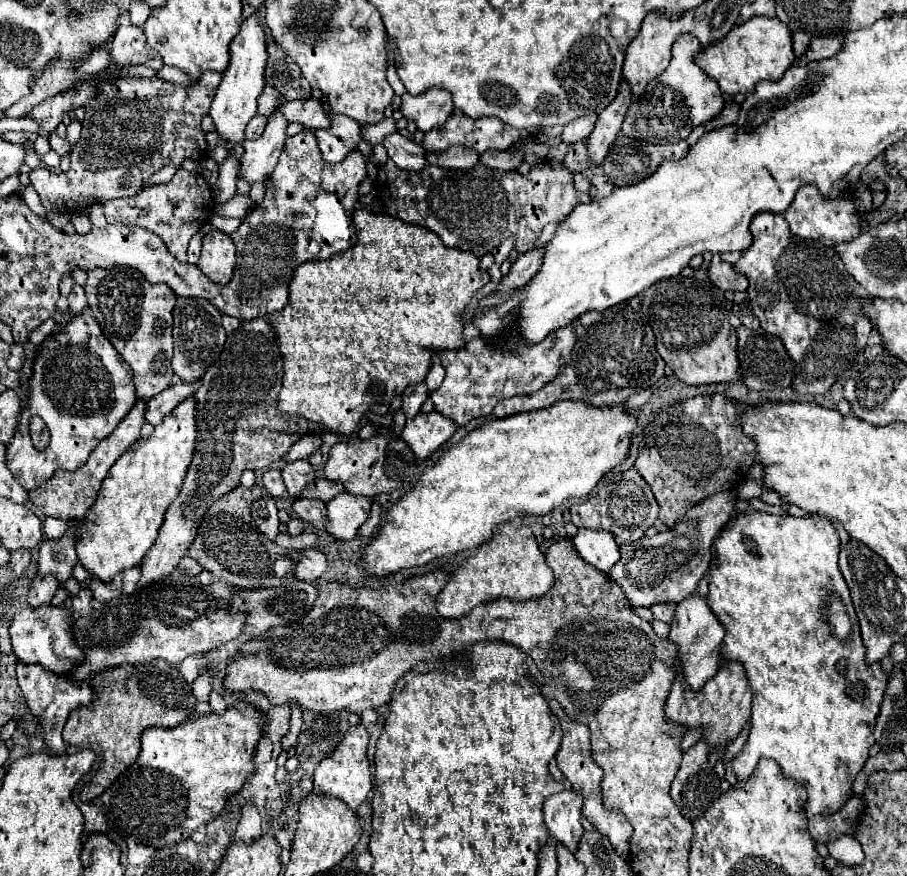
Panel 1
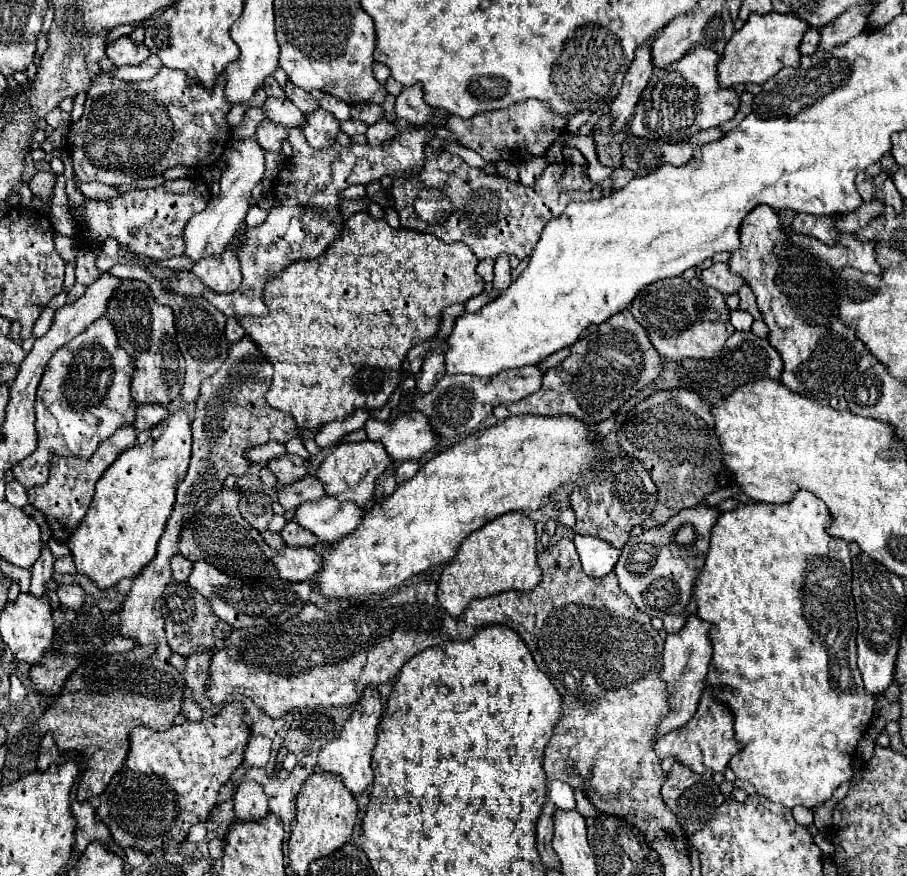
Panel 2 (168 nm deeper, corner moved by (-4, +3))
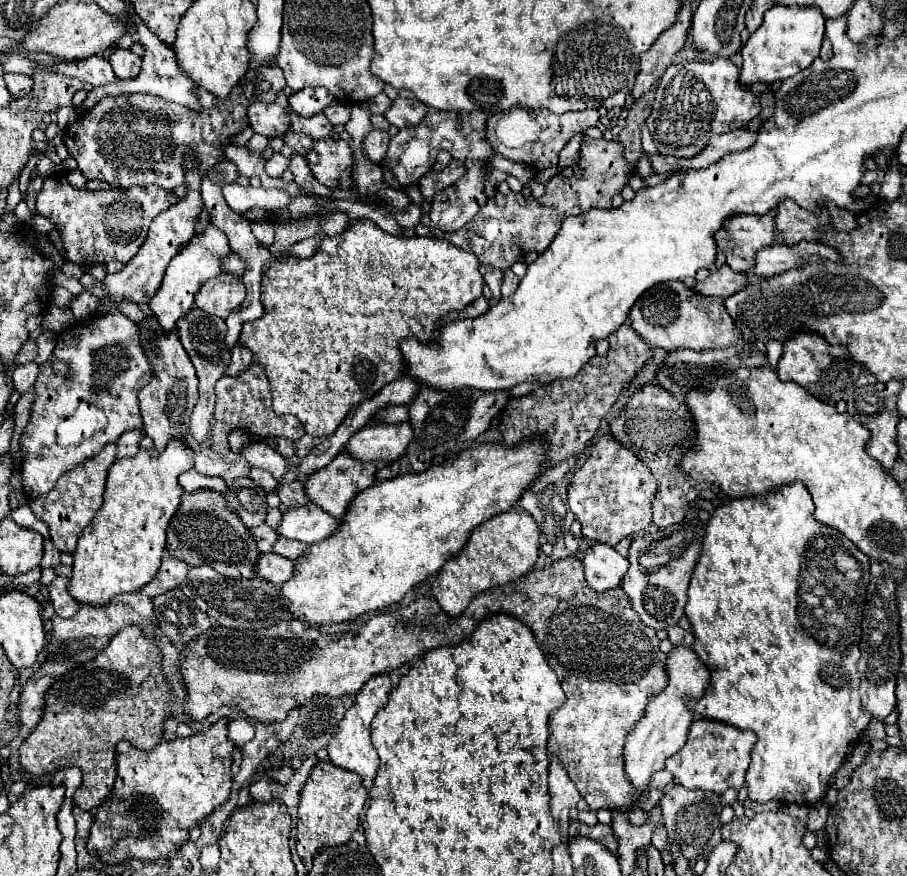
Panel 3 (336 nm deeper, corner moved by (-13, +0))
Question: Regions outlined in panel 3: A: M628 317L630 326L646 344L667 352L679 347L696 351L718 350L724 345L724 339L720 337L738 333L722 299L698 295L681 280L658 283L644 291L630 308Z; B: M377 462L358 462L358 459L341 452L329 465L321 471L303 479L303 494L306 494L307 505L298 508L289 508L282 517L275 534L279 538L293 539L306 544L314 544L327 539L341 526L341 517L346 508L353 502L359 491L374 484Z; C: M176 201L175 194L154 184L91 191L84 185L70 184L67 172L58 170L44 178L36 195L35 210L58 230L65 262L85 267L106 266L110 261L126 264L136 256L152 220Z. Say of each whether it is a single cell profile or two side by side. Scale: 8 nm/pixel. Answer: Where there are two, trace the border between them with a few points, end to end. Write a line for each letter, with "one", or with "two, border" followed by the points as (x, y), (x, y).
A: one
B: two, border (308, 503), (319, 506), (340, 520)
C: one

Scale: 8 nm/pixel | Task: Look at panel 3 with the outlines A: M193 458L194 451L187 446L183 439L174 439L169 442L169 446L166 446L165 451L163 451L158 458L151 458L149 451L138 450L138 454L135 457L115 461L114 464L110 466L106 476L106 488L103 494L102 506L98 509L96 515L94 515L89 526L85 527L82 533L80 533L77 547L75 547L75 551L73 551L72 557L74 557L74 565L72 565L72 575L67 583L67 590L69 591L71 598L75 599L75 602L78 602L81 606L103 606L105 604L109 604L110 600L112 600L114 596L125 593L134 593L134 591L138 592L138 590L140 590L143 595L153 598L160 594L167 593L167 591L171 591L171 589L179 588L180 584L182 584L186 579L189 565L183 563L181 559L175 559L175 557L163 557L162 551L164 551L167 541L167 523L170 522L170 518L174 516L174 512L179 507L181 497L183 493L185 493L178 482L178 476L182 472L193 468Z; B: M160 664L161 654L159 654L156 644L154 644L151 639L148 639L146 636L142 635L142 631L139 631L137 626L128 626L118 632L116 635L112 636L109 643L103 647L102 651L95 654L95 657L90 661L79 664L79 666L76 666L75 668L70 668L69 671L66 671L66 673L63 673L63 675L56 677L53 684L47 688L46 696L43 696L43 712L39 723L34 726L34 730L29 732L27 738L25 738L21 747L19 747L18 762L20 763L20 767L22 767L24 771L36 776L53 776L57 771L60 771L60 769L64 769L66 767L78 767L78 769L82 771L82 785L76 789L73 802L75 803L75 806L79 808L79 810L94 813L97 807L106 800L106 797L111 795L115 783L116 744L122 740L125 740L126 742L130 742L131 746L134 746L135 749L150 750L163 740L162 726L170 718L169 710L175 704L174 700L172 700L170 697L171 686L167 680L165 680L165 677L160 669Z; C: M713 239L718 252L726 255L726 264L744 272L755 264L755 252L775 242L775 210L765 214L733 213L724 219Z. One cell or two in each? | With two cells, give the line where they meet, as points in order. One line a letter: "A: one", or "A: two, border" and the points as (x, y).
A: two, border (163, 557), (160, 560), (156, 574), (140, 590)
B: one
C: one

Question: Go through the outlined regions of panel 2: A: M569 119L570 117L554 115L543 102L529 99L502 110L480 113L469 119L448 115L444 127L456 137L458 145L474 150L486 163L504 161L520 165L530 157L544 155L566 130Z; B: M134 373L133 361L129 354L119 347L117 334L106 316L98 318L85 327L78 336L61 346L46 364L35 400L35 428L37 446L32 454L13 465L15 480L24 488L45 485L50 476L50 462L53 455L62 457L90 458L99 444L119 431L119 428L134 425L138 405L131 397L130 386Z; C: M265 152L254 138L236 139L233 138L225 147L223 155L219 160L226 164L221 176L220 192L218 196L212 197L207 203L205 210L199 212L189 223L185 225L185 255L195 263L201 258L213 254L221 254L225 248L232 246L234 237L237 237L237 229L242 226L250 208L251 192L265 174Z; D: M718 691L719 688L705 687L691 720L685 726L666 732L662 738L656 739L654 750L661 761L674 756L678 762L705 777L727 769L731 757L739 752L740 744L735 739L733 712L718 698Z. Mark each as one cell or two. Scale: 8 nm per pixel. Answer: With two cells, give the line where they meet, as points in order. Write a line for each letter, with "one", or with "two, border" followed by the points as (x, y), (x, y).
A: one
B: one
C: one
D: one

